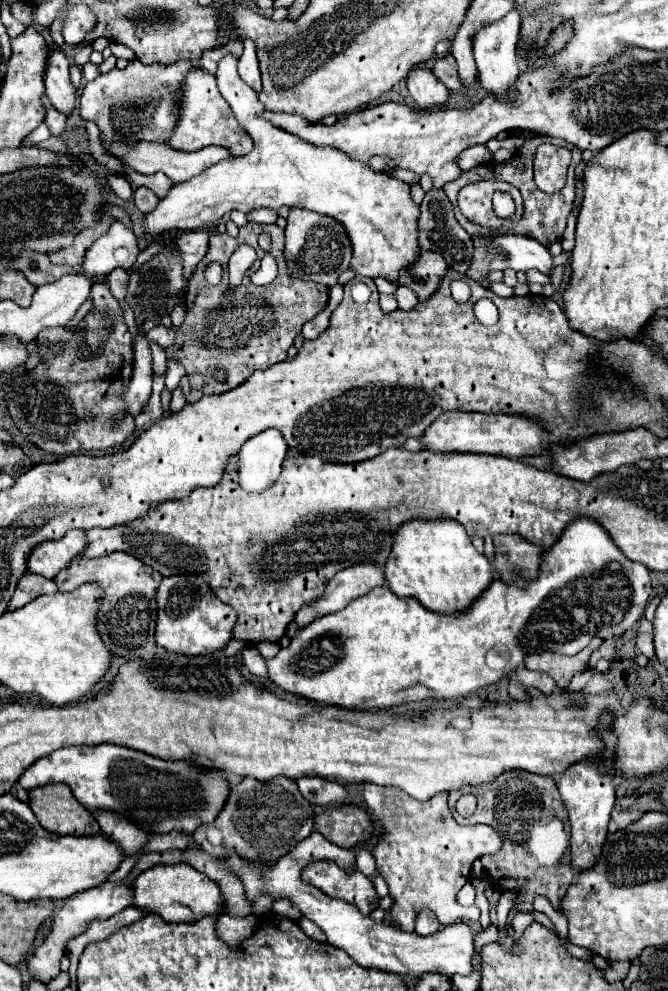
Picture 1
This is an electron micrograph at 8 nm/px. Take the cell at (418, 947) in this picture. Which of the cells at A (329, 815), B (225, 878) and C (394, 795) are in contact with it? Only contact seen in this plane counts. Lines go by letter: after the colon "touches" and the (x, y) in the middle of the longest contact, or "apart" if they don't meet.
A: touches (332, 842)
B: touches (242, 883)
C: touches (399, 927)

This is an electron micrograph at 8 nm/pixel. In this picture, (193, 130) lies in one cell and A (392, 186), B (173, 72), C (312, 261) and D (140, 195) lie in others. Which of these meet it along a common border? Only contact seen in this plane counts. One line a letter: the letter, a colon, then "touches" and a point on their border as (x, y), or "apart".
A: touches (235, 118)
B: touches (180, 96)
C: apart
D: apart

